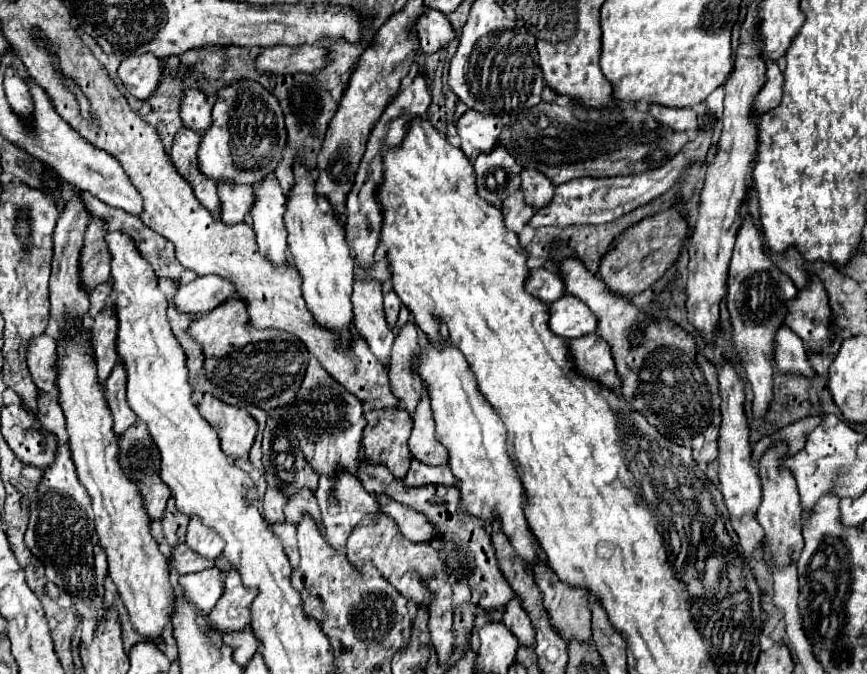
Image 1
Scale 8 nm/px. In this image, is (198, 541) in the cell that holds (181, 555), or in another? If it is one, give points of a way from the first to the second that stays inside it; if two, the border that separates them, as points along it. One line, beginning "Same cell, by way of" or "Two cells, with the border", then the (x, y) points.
Two cells, with the border (185, 543), (192, 550), (194, 550), (195, 553), (198, 553), (199, 557), (214, 560)

